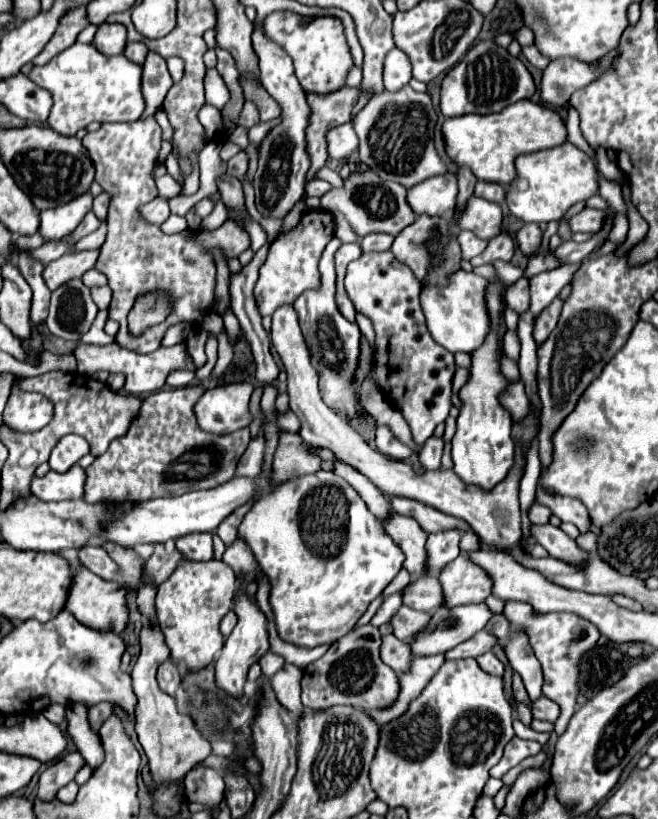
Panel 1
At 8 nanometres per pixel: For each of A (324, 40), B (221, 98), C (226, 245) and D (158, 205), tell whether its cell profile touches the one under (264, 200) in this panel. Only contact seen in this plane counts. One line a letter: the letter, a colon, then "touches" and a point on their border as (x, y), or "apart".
A: touches (286, 53)
B: apart
C: apart
D: apart

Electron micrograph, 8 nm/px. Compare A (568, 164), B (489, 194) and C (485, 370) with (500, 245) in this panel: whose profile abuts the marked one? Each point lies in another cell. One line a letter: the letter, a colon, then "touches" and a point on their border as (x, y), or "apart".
A: apart
B: apart
C: touches (502, 260)

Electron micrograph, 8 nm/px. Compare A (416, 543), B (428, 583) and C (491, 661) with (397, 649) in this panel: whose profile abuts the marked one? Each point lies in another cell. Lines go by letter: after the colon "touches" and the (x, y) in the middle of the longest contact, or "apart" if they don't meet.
A: apart
B: apart
C: apart

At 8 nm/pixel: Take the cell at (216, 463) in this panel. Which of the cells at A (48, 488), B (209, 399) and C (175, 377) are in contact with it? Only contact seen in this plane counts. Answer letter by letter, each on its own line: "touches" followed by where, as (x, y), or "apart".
A: touches (84, 484)
B: touches (209, 431)
C: touches (180, 386)

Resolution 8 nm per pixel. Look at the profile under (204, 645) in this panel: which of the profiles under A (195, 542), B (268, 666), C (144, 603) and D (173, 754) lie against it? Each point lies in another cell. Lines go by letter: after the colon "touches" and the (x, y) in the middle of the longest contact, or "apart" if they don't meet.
A: touches (197, 560)
B: apart
C: touches (154, 604)
D: touches (163, 637)

